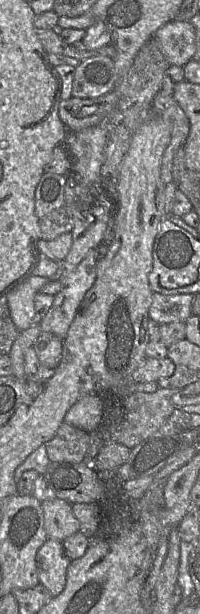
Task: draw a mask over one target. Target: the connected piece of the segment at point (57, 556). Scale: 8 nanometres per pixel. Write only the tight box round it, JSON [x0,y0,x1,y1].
[36,538,71,597]

